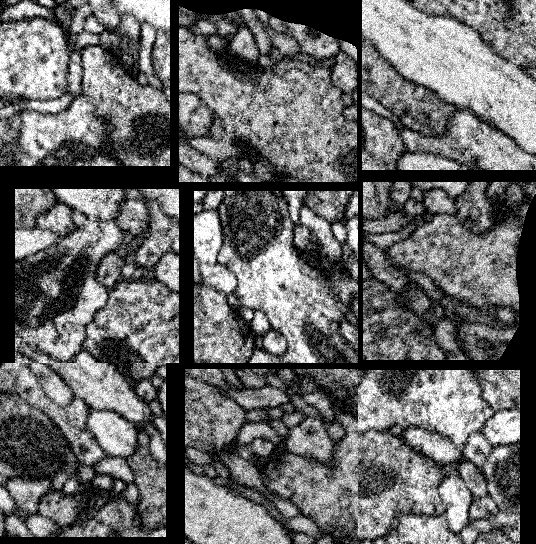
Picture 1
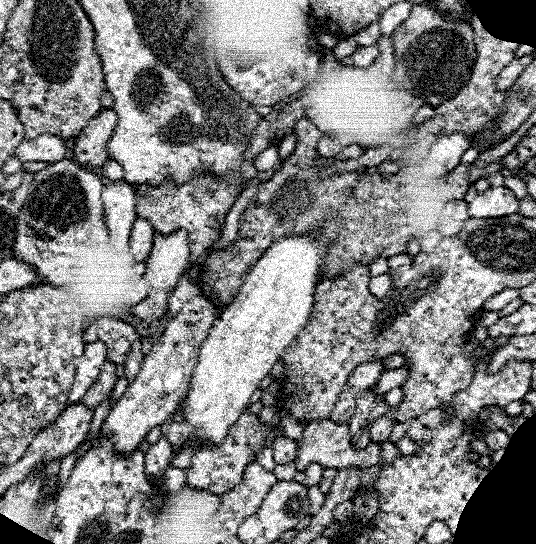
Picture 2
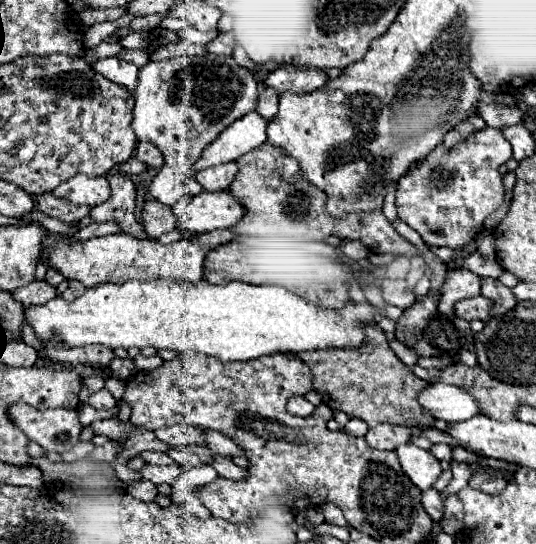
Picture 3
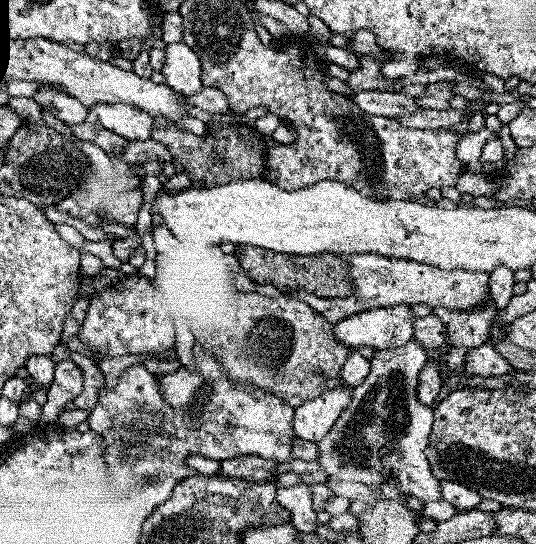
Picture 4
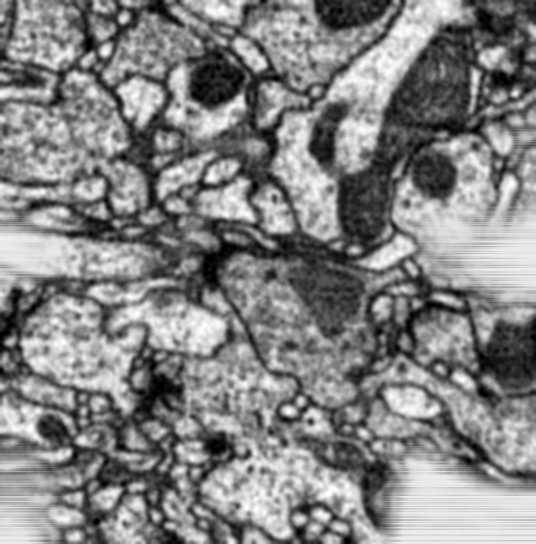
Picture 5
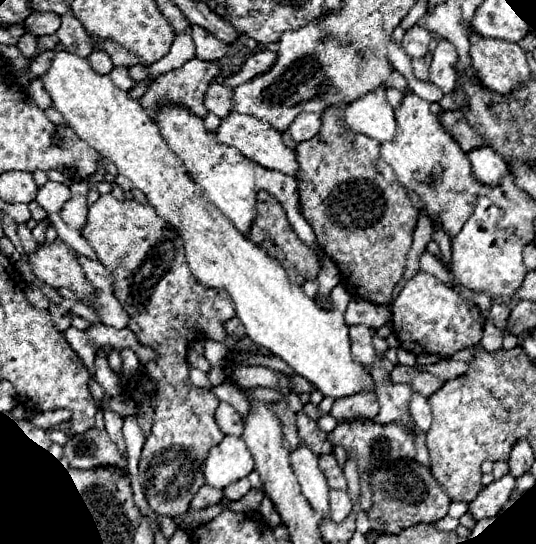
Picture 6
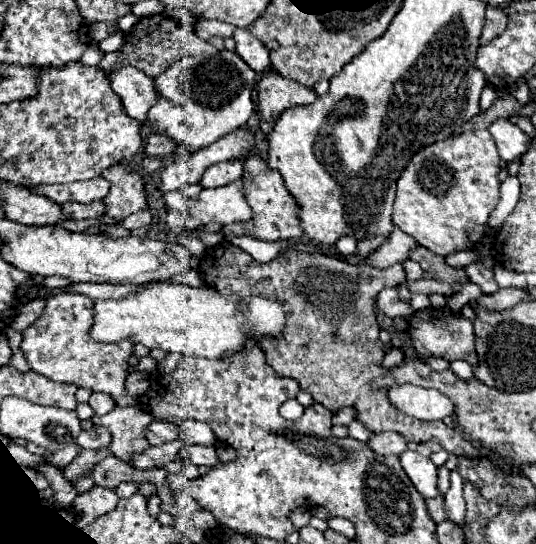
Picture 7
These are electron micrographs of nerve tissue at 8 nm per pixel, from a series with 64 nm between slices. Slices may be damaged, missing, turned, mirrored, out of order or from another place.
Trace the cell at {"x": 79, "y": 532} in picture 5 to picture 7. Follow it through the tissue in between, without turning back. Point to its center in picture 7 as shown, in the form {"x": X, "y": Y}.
{"x": 97, "y": 502}

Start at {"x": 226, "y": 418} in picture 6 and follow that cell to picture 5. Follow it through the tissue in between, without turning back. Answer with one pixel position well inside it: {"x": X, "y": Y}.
{"x": 383, "y": 447}

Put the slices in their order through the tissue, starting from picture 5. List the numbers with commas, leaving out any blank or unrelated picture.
5, 7, 2, 3, 1, 4, 6

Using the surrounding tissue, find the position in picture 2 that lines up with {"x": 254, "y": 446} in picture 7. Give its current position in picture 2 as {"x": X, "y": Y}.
{"x": 395, "y": 338}

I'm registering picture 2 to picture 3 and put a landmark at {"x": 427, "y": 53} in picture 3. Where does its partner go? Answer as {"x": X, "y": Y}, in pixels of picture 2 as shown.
{"x": 131, "y": 0}

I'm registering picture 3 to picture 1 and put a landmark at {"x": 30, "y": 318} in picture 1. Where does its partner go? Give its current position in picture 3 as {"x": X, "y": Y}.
{"x": 188, "y": 79}

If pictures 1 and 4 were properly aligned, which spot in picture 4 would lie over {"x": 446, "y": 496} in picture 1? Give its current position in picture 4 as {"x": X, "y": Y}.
{"x": 291, "y": 502}

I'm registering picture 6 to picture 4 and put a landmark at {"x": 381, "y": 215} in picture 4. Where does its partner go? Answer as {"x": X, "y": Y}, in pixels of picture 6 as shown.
{"x": 181, "y": 222}

